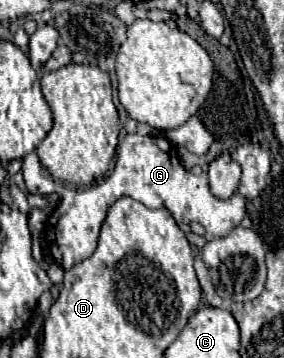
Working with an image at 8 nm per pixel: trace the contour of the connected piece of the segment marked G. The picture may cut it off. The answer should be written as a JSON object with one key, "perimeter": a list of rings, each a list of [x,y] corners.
{"perimeter":[[[127,133],[125,139],[121,141],[119,153],[117,153],[117,165],[109,175],[109,179],[105,179],[99,185],[93,185],[91,191],[69,189],[55,183],[53,193],[57,193],[61,199],[46,221],[45,238],[50,254],[65,269],[71,269],[75,263],[83,261],[95,251],[105,213],[121,195],[131,195],[133,199],[141,201],[149,209],[167,207],[173,213],[177,223],[199,221],[207,229],[207,241],[225,237],[245,217],[243,195],[235,193],[227,201],[213,197],[209,191],[207,175],[205,173],[193,175],[191,171],[187,171],[165,137],[151,137],[151,135],[139,135],[139,133]]]}

